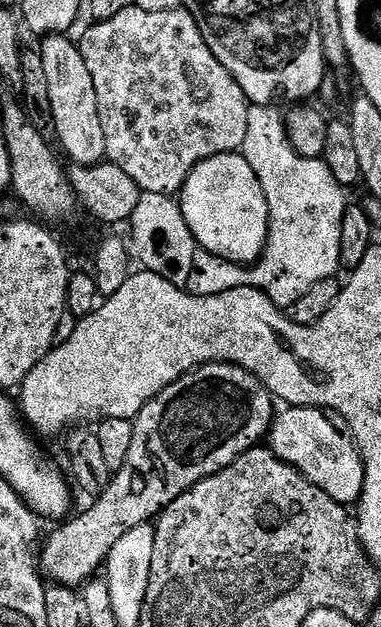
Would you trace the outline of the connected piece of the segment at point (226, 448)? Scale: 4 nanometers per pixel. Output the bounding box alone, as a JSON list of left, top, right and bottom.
[37,361,277,587]

